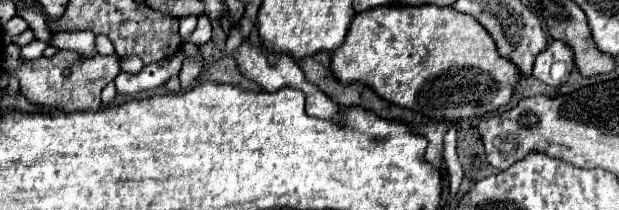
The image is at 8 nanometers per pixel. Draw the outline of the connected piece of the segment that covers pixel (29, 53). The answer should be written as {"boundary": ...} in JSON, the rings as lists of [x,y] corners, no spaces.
{"boundary":[[[35,39],[31,45],[21,47],[21,57],[23,57],[23,59],[39,59],[39,57],[43,57],[43,51],[45,51],[45,49],[47,49],[47,45],[45,45],[43,41]]]}

